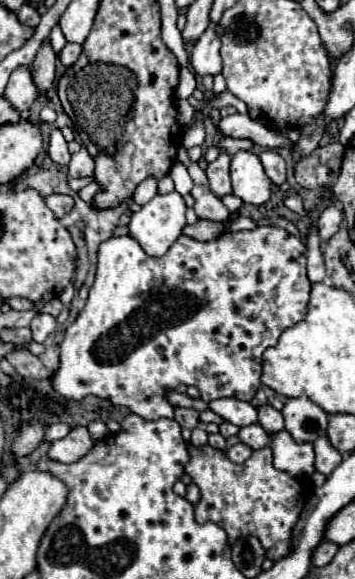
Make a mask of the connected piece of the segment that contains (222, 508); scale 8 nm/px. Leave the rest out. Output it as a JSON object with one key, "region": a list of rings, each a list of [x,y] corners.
{"region":[[[189,445],[191,461],[185,467],[187,475],[201,489],[201,499],[195,505],[195,519],[213,519],[229,535],[229,543],[243,535],[259,537],[267,559],[279,561],[291,553],[291,531],[307,501],[307,489],[301,481],[273,467],[273,451],[269,445],[257,449],[245,463],[231,463],[225,451],[209,445],[197,449]]]}

